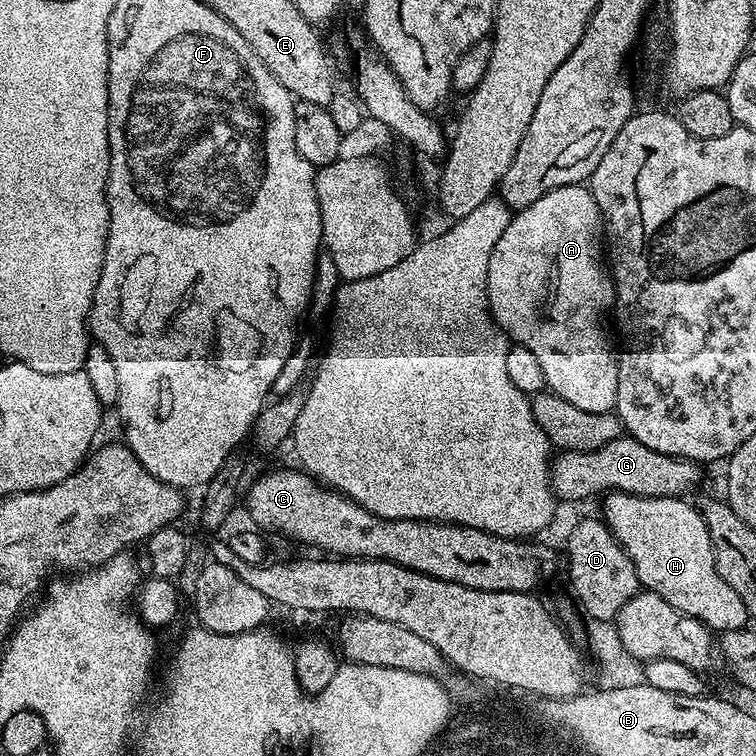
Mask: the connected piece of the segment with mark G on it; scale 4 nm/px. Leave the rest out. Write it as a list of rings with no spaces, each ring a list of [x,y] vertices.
[[[624,434],[588,453],[561,451],[551,463],[553,495],[559,501],[578,502],[610,491],[632,493],[642,497],[687,497],[700,484],[701,465],[694,460],[658,454],[637,439]]]

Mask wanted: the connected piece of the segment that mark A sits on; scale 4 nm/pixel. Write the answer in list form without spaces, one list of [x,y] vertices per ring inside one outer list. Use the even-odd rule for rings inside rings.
[[[584,184],[562,186],[558,190],[550,190],[538,202],[519,209],[506,226],[502,238],[498,238],[498,246],[494,246],[494,254],[490,258],[488,267],[488,307],[492,309],[492,316],[501,330],[508,335],[509,341],[521,344],[530,354],[535,354],[542,366],[542,374],[546,374],[546,385],[552,392],[559,395],[566,402],[578,406],[581,410],[594,412],[612,412],[616,406],[618,394],[618,356],[612,352],[610,332],[610,313],[616,302],[616,288],[612,284],[612,273],[606,263],[606,248],[602,243],[602,217],[598,206],[594,202],[591,191]]]

